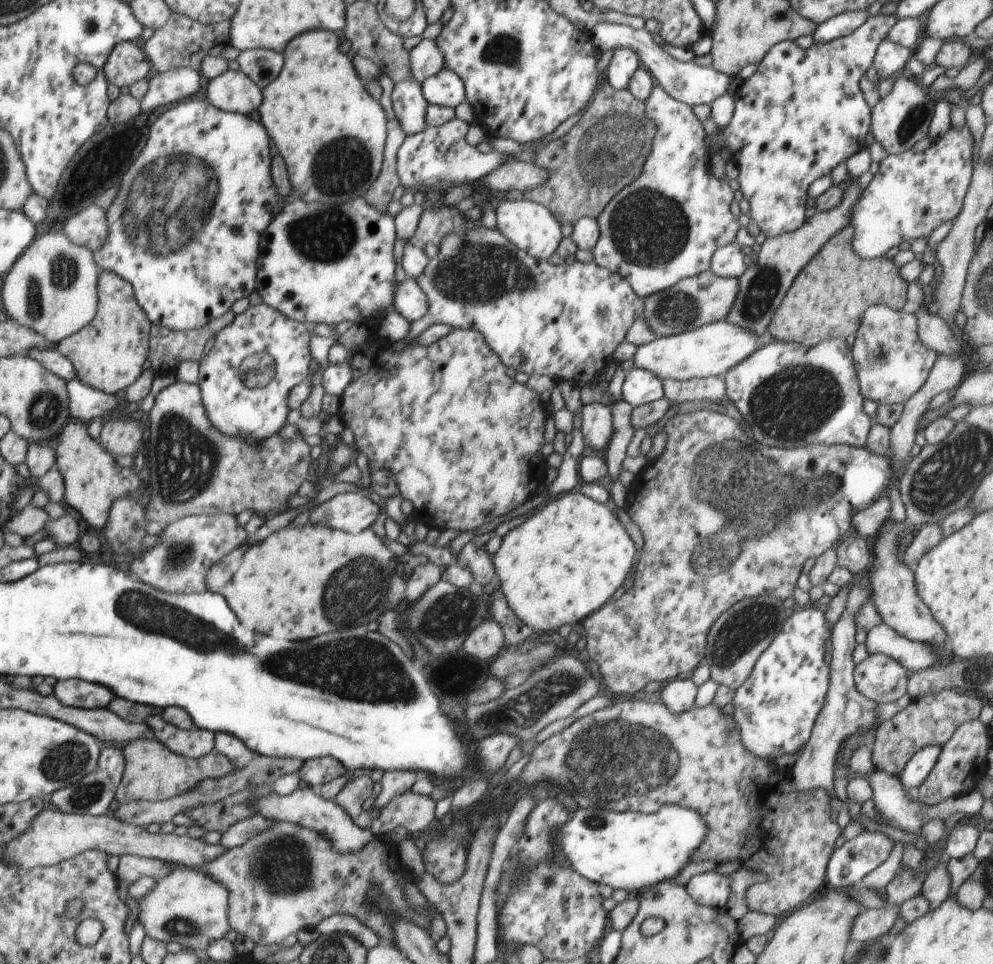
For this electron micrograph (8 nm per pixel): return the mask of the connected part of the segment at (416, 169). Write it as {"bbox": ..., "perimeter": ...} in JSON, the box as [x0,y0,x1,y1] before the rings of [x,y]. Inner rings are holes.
{"bbox":[397,118,514,191],"perimeter":[[[454,118],[438,127],[426,127],[420,133],[407,135],[397,153],[397,174],[407,191],[443,187],[445,182],[454,185],[473,184],[494,173],[500,166],[513,160],[514,155],[500,154],[493,150],[482,153],[466,142],[469,124]]]}

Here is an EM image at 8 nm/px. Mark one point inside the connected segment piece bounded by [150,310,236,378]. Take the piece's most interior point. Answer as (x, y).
(167, 352)

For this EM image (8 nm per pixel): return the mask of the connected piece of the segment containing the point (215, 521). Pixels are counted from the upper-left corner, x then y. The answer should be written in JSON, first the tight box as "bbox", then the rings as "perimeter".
{"bbox":[131,514,246,593],"perimeter":[[[230,514],[188,516],[163,526],[158,543],[146,552],[135,556],[131,564],[132,575],[142,583],[152,585],[166,593],[200,593],[206,590],[206,576],[214,564],[222,561],[228,554],[237,550],[246,540],[244,526],[237,524],[238,517]]]}

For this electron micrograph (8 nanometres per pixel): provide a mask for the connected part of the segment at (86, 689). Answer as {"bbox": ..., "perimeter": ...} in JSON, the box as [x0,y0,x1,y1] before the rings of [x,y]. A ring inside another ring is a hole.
{"bbox":[53,680,112,709],"perimeter":[[[58,680],[53,696],[62,705],[82,709],[105,709],[112,700],[112,692],[100,684],[88,684],[84,680]]]}

